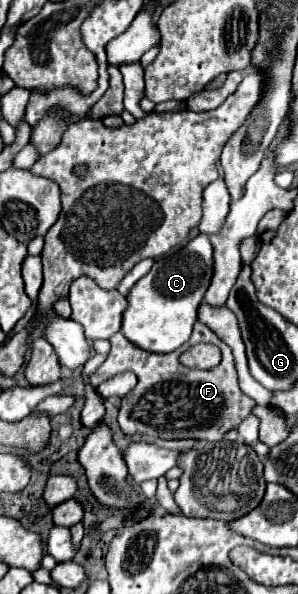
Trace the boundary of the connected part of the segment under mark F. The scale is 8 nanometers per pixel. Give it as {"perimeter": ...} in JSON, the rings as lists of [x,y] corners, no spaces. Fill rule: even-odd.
{"perimeter":[[[196,322],[190,342],[186,342],[182,348],[170,354],[156,354],[142,350],[136,344],[132,344],[122,332],[116,332],[109,341],[112,342],[112,350],[109,351],[108,360],[90,374],[88,382],[96,386],[102,384],[108,376],[114,376],[124,370],[130,370],[138,376],[138,408],[128,408],[132,406],[128,402],[128,396],[121,399],[117,420],[124,434],[140,434],[140,436],[164,438],[164,440],[194,438],[194,440],[220,442],[224,434],[228,430],[238,428],[238,424],[246,416],[250,416],[252,408],[256,406],[256,402],[250,396],[246,396],[238,386],[238,376],[230,346],[226,346],[202,322]],[[201,342],[216,344],[220,348],[222,362],[218,366],[210,370],[198,370],[198,368],[188,368],[180,362],[182,352]]]}

